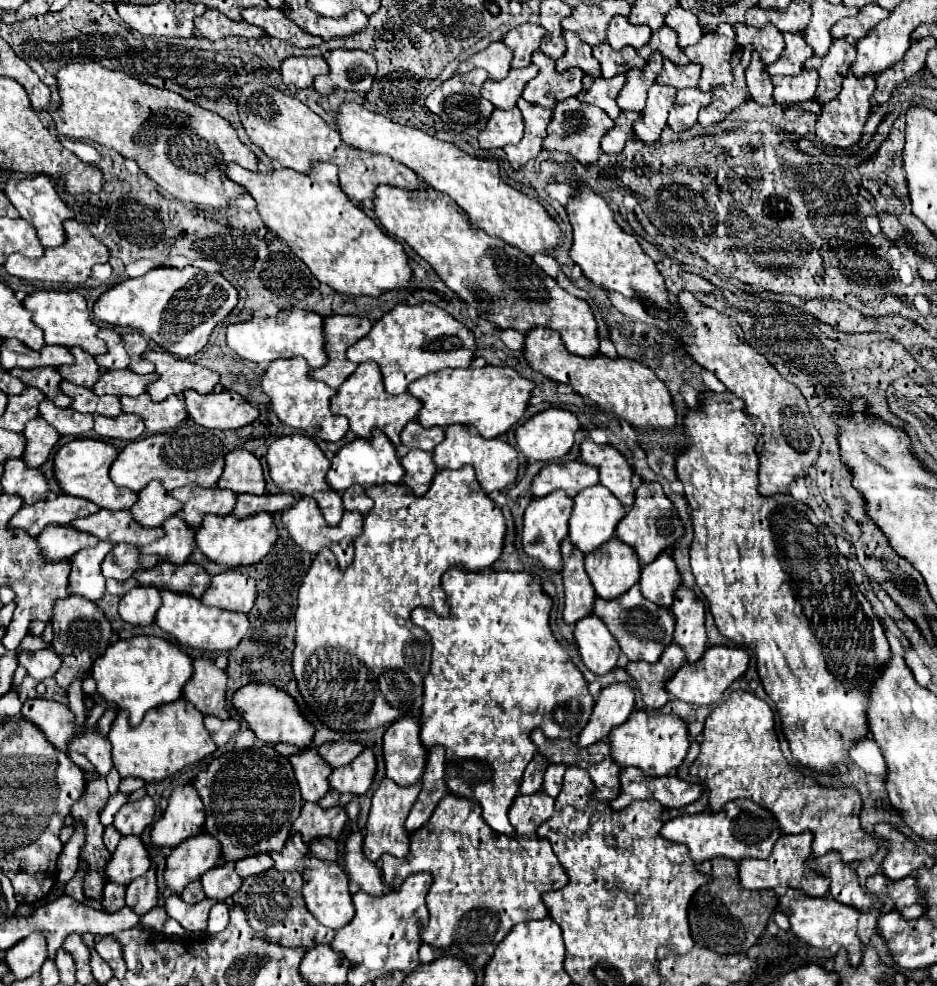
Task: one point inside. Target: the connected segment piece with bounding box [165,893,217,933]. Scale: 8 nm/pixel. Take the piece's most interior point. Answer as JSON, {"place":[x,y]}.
{"place":[193,917]}

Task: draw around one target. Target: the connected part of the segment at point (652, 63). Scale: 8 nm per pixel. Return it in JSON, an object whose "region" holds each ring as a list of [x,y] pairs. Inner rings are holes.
{"region":[[[653,53],[647,59],[647,65],[643,69],[629,69],[627,71],[627,83],[617,97],[617,105],[621,109],[629,109],[629,111],[643,111],[645,109],[647,89],[655,83],[657,73],[661,71],[661,63],[663,63],[663,55]]]}

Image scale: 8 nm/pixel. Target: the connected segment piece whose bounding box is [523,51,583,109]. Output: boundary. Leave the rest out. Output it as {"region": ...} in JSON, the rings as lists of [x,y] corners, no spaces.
{"region":[[[541,51],[535,53],[533,63],[539,67],[539,75],[529,81],[523,91],[523,99],[545,109],[553,109],[561,99],[575,97],[581,89],[583,71],[581,69],[567,69],[563,73],[555,71],[555,61],[551,61]]]}

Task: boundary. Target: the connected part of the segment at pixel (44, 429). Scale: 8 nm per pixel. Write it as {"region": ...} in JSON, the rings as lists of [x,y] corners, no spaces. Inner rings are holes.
{"region":[[[35,417],[27,423],[23,435],[27,439],[27,449],[25,449],[23,461],[29,467],[41,467],[47,461],[47,457],[51,455],[55,443],[59,441],[59,433],[55,433],[55,429],[51,425],[47,425],[47,421],[43,421],[43,417]]]}

